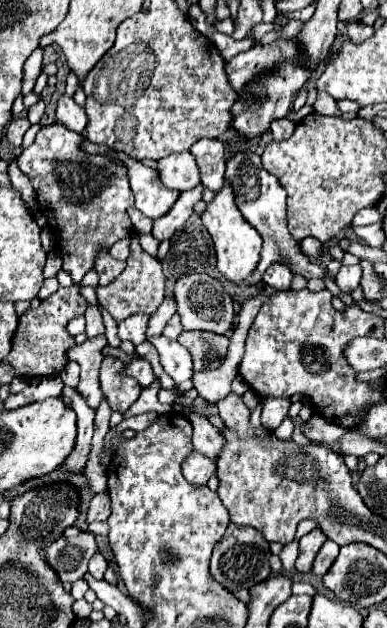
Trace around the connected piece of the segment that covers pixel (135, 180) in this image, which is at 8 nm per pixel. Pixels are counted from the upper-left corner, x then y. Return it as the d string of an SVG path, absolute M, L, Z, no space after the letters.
M85 142L85 150L95 152L95 154L109 154L119 158L121 162L125 162L129 166L129 182L133 186L133 194L135 194L135 208L141 210L145 216L149 218L159 218L165 212L169 212L169 208L175 204L175 200L179 198L177 190L169 190L161 178L159 172L153 168L143 166L141 162L131 160L129 156L117 152L117 150L109 150L103 146L97 146L93 142Z

